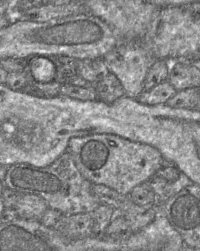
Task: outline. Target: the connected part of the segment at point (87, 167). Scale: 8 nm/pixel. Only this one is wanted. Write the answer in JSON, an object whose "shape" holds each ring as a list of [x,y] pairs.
{"shape":[[[114,134],[73,137],[68,142],[68,152],[85,179],[94,185],[105,185],[122,195],[129,195],[134,187],[148,182],[163,160],[160,151],[155,147]]]}

